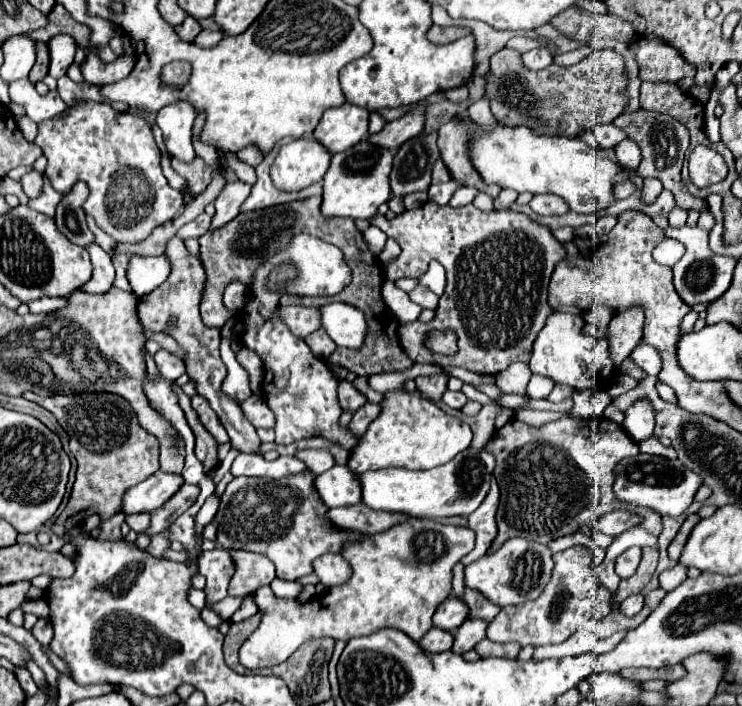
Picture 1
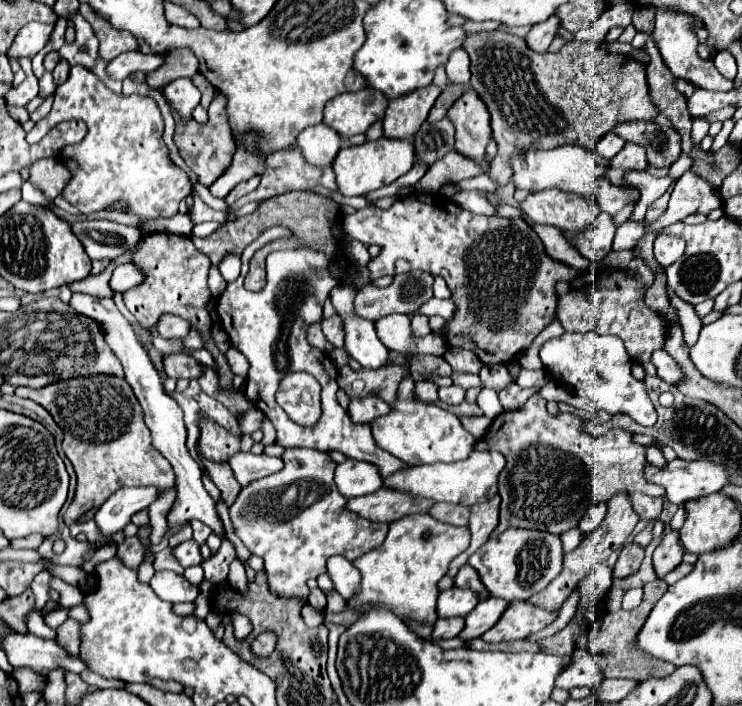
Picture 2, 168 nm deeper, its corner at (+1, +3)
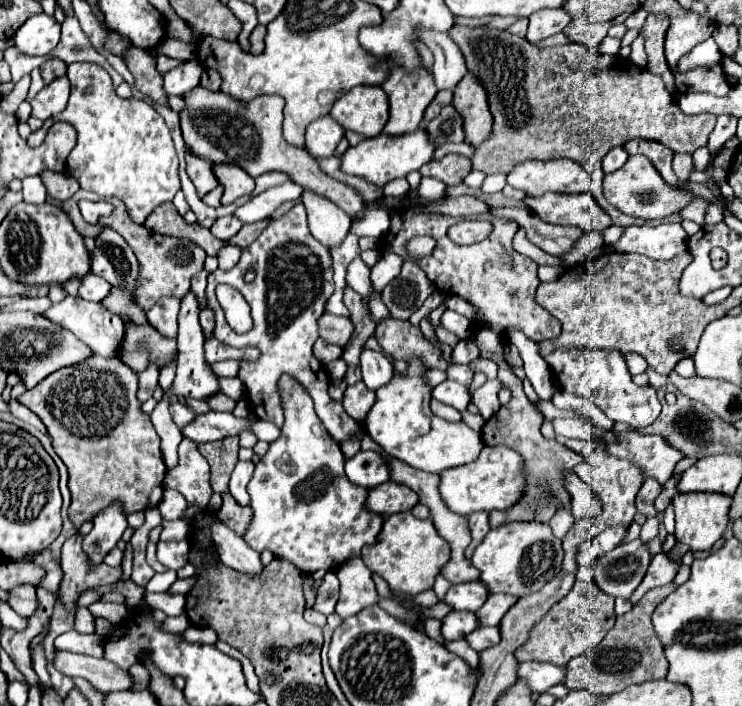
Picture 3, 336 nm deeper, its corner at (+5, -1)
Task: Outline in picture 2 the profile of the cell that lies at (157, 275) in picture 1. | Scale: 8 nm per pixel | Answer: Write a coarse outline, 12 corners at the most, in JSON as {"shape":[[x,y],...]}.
{"shape":[[134,264],[116,266],[110,278],[114,292],[126,292],[142,282]]}

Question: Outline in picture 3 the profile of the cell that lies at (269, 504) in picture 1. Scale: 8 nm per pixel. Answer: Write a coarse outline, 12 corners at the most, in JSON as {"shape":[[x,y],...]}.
{"shape":[[310,394],[248,484],[242,538],[300,574],[338,570],[384,518],[348,482]]}

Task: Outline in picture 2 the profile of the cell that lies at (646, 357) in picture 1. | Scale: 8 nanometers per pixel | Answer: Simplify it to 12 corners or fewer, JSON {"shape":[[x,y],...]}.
{"shape":[[666,350],[652,354],[652,364],[664,382],[684,380],[680,364]]}

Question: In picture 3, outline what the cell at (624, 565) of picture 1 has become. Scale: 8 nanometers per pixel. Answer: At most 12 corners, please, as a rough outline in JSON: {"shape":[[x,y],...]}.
{"shape":[[640,540],[600,558],[594,580],[606,594],[630,598],[650,558]]}

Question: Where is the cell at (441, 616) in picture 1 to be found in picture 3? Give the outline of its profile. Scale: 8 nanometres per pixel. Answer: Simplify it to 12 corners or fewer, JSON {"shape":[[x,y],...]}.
{"shape":[[454,584],[444,602],[452,610],[476,612],[488,598],[486,586]]}

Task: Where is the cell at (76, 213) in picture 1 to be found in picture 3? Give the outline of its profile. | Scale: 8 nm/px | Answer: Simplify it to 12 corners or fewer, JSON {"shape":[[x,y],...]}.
{"shape":[[112,226],[96,236],[92,272],[114,286],[102,306],[134,302],[138,262]]}

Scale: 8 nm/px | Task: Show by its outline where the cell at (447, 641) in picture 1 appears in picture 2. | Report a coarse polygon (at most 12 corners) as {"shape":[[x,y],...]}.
{"shape":[[440,618],[432,638],[454,638],[464,628],[464,618]]}

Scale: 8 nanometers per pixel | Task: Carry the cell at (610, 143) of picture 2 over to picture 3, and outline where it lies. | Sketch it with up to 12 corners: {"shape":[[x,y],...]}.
{"shape":[[616,146],[602,158],[604,172],[618,170],[628,160],[626,150]]}

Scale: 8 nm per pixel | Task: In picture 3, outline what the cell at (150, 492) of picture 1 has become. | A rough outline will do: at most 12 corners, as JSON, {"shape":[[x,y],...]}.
{"shape":[[122,502],[94,516],[82,548],[94,564],[128,528]]}

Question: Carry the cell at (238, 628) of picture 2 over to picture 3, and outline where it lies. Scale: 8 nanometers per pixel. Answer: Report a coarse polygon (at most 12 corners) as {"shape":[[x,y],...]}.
{"shape":[[190,626],[183,633],[185,640],[215,644],[217,633],[206,627]]}

